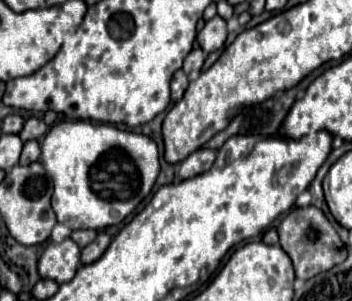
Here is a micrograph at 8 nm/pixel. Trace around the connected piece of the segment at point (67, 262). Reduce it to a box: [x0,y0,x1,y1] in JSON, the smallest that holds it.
[39,238,79,284]

